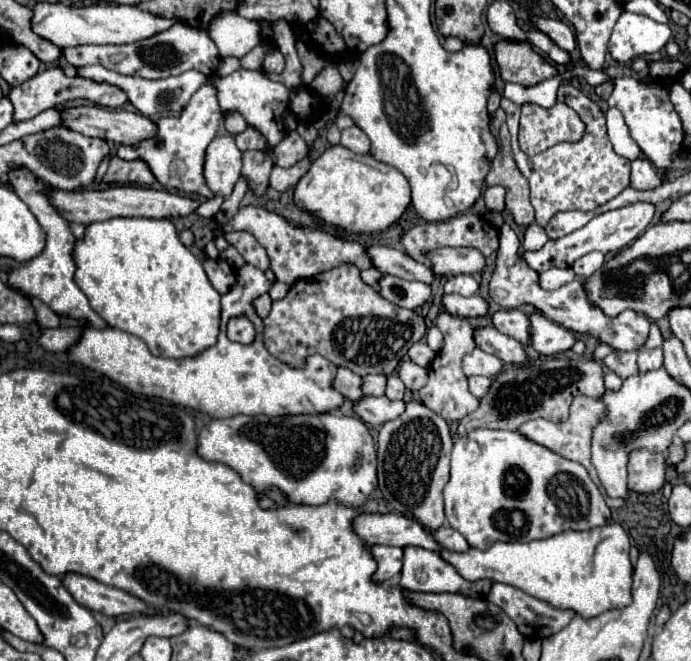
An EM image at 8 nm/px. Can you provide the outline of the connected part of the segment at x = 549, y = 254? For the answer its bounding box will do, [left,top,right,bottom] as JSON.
[523,204,655,272]

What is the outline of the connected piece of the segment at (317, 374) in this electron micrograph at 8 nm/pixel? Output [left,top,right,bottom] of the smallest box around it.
[69,264,343,418]

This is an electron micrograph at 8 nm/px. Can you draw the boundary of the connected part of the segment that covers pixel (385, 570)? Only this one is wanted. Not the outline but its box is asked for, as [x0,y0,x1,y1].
[369,546,403,584]

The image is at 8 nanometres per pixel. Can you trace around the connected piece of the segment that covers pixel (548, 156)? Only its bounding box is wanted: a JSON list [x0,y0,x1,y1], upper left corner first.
[501,84,631,226]

